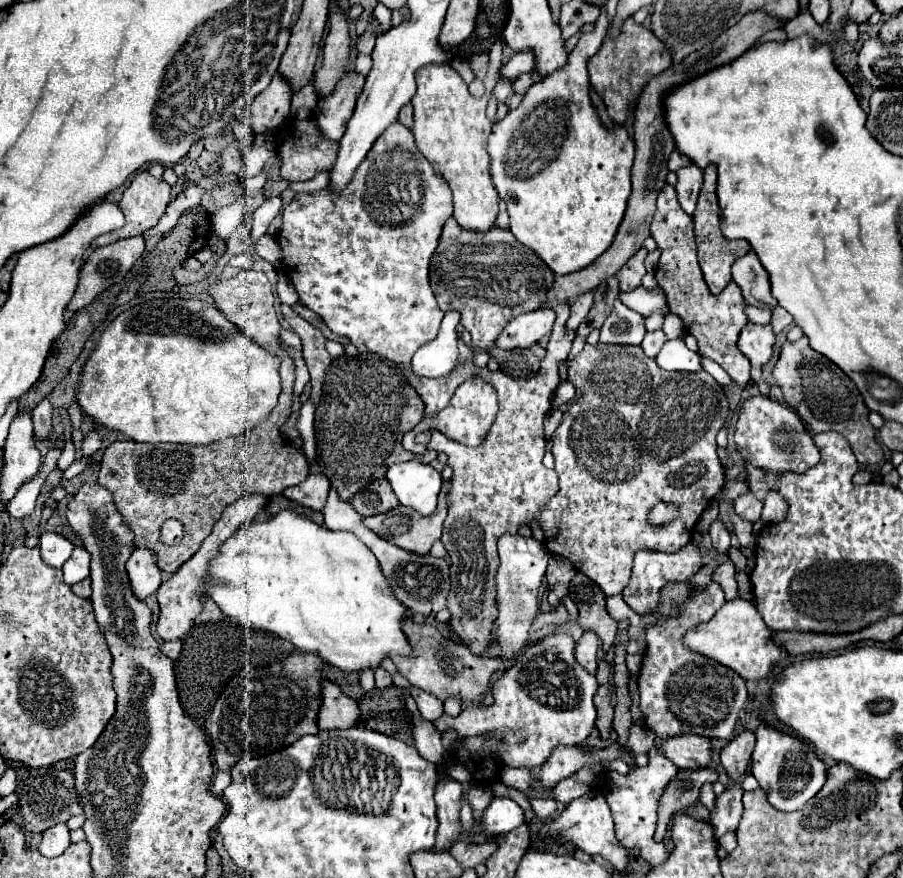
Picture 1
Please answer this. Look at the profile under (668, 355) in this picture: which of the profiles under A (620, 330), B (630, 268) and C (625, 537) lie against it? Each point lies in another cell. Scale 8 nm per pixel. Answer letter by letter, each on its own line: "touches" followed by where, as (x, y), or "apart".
A: apart
B: apart
C: touches (674, 370)

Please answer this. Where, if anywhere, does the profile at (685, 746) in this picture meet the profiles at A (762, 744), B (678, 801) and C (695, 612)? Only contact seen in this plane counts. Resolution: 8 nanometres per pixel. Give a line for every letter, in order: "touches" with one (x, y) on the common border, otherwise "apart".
A: apart
B: touches (693, 769)
C: touches (685, 734)

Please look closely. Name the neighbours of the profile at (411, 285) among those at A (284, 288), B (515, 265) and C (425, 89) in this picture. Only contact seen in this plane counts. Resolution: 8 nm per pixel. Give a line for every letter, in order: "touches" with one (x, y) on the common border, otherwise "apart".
A: touches (291, 283)
B: touches (429, 267)
C: touches (434, 170)

